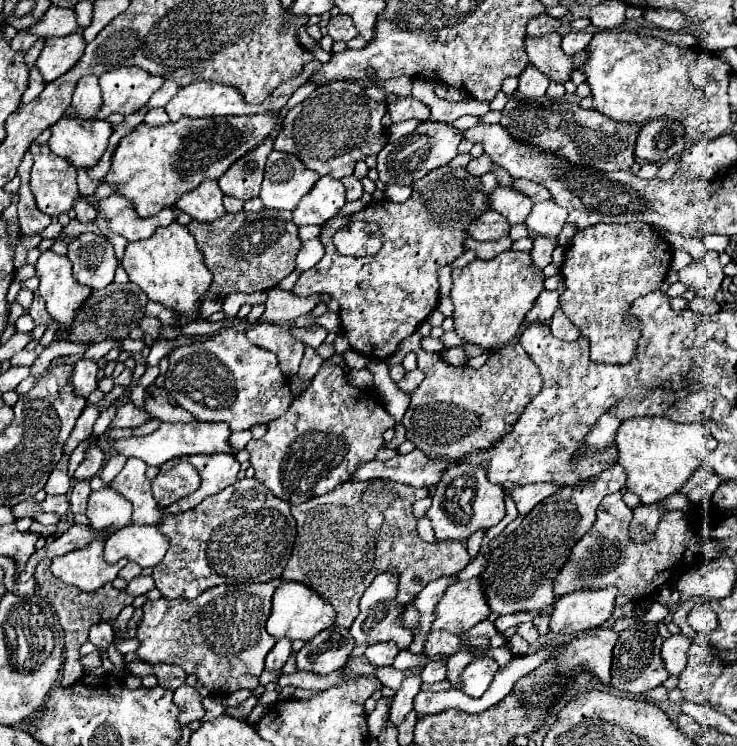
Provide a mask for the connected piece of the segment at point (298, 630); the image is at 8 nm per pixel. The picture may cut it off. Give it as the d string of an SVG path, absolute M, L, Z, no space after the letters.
M281 579L281 585L273 593L271 601L271 615L267 619L267 631L279 639L279 637L289 637L289 639L303 639L309 641L313 635L319 631L331 627L335 621L335 611L329 605L327 599L323 599L319 593L309 589L303 583L297 581L285 581Z

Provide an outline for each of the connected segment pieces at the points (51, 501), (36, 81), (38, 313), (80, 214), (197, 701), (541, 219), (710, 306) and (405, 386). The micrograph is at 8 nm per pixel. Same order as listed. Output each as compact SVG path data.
M47 495L41 505L43 505L43 511L53 511L53 513L57 513L61 517L69 509L69 501L67 501L65 495Z
M31 69L31 81L29 81L27 91L23 93L23 99L21 99L19 109L21 109L21 107L25 107L25 105L29 105L33 99L37 99L37 95L43 91L43 87L45 87L43 77L39 75L39 71L37 71L37 69Z
M35 297L33 299L33 305L29 309L29 315L33 317L35 325L51 325L53 323L53 317L47 313L45 309L45 301L41 297Z
M79 195L77 201L75 201L75 213L77 213L77 219L79 221L93 221L95 219L95 207L87 203L87 197L85 195Z
M181 685L179 689L175 689L173 695L175 705L181 709L181 725L189 725L191 721L199 721L205 715L205 707L203 707L203 697L199 695L199 691L191 685Z
M553 199L551 201L543 201L543 203L535 203L533 211L529 213L529 217L525 219L525 225L543 237L555 239L557 233L561 233L563 225L567 221L567 211L563 207L559 207Z
M695 297L693 301L689 301L689 307L693 311L701 311L701 313L717 313L721 309L721 303L715 299L705 299L705 297Z
M413 369L413 371L407 371L407 373L405 373L405 377L397 383L397 387L403 389L403 391L407 391L407 393L411 393L413 389L417 389L417 385L419 385L421 381L423 381L421 369Z

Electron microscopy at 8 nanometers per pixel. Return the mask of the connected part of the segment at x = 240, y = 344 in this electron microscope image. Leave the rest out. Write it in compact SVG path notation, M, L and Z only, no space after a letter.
M219 329L207 341L173 349L169 355L169 369L165 373L165 389L197 421L225 421L233 431L249 429L255 423L269 423L281 417L293 401L287 377L279 369L277 355L249 343L245 333L237 329Z

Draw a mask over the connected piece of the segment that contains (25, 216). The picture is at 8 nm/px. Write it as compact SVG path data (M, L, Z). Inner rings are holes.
M27 149L25 155L23 155L23 161L19 165L19 173L17 173L21 177L21 191L19 191L17 209L19 209L19 225L21 225L23 235L41 233L51 223L51 217L37 209L35 199L29 191L29 171L31 171L31 167L33 167L33 157L31 157L31 151Z

